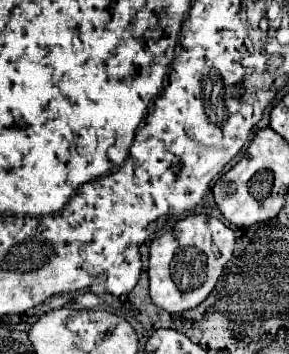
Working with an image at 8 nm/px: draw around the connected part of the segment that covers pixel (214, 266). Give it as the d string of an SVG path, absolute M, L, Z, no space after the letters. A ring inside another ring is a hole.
M189 215L181 219L171 231L151 241L149 249L149 295L151 301L169 311L179 313L193 309L207 299L217 279L223 273L225 263L233 255L235 233L217 217Z

